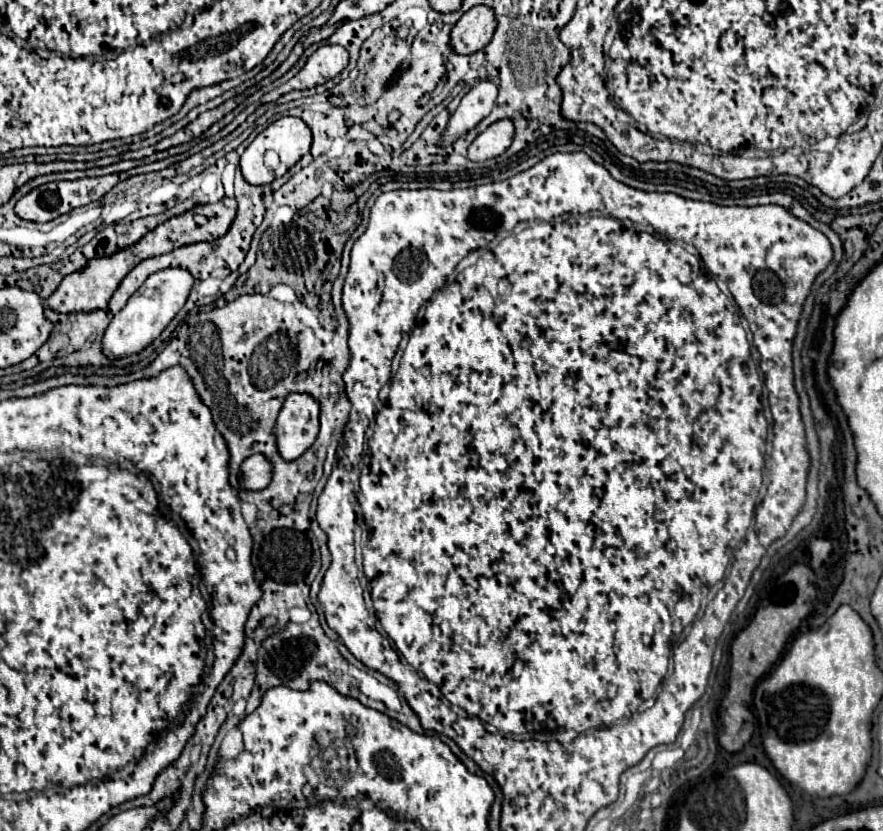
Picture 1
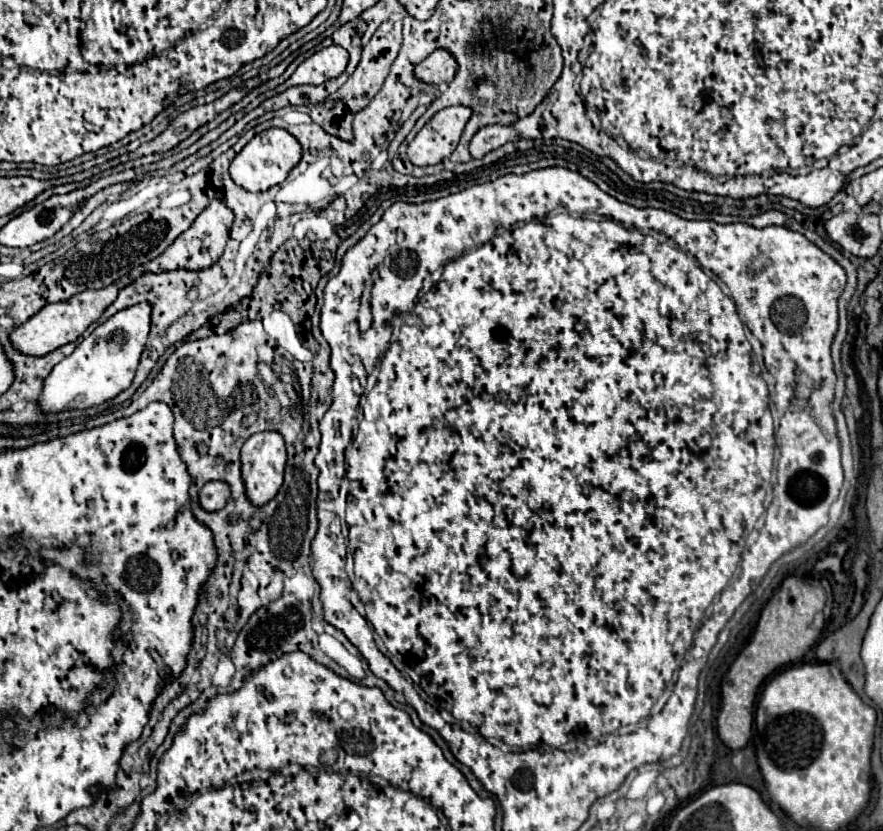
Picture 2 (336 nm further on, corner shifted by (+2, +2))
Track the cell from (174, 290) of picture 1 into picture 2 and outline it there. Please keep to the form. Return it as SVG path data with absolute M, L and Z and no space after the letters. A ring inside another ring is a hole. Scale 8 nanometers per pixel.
M139 303L115 313L105 323L101 323L87 339L81 341L81 345L77 345L77 349L69 357L57 363L45 377L43 389L37 397L39 411L59 413L67 409L97 407L125 391L133 381L139 357L145 349L149 337L149 321L151 305Z

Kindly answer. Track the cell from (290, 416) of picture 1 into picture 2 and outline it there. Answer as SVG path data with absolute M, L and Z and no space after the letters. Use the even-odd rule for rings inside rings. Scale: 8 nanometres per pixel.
M275 431L255 433L243 443L243 447L241 447L241 479L245 485L245 493L247 493L249 501L253 501L253 505L261 507L277 495L277 491L283 483L285 461L287 461L287 451L285 451L283 437Z

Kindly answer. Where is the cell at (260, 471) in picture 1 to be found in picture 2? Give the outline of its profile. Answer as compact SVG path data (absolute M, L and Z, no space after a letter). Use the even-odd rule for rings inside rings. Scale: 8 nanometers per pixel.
M211 481L207 483L201 493L199 493L199 505L205 511L219 511L225 507L229 499L229 485L221 483L221 481Z

